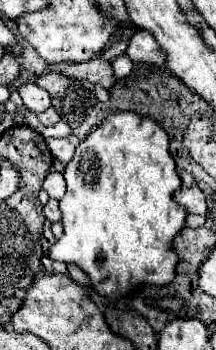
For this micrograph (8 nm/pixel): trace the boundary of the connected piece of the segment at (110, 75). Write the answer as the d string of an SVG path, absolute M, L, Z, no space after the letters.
M94 57L90 61L86 61L86 63L80 63L80 65L66 63L62 67L62 73L68 78L87 79L92 84L99 83L104 89L108 89L108 91L112 91L114 85L118 83L118 79L114 77L114 71L112 71L110 63L106 63L102 57Z

